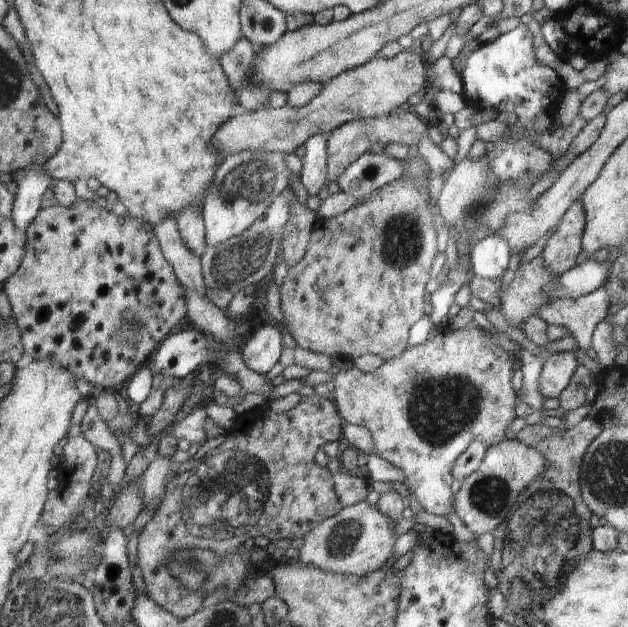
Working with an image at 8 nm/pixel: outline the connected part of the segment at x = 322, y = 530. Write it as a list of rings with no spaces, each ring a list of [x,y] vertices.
[[[366,500],[360,501],[327,518],[304,536],[304,544],[299,549],[299,560],[333,573],[356,576],[373,573],[378,568],[383,568],[384,562],[392,556],[396,542],[394,525],[396,522],[382,514],[377,506],[370,505]]]

